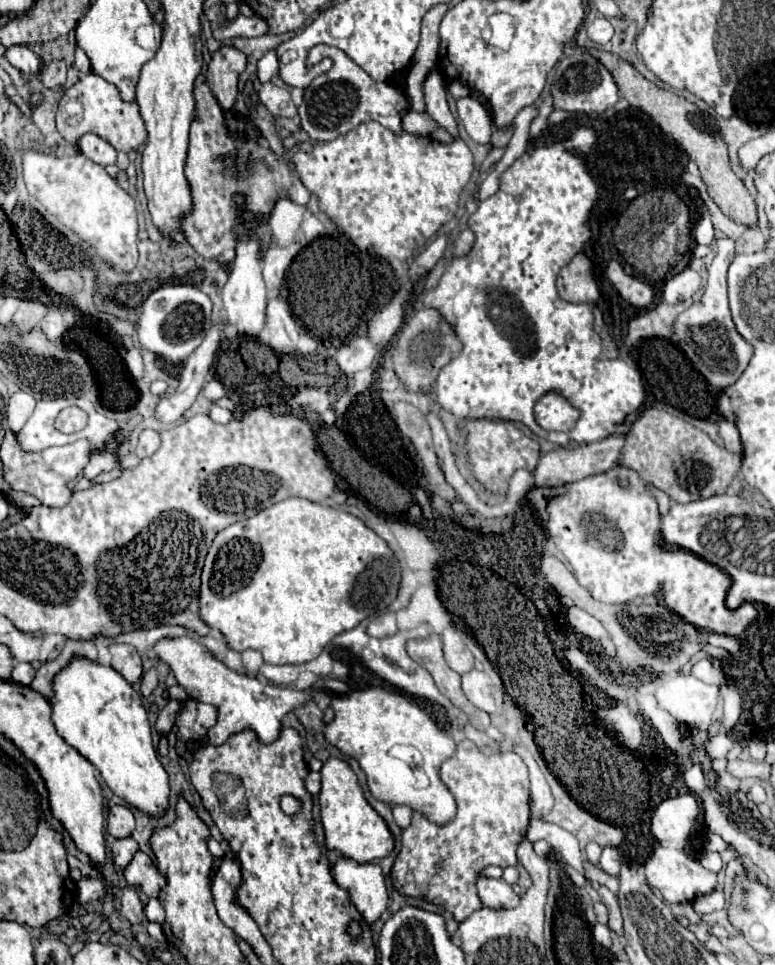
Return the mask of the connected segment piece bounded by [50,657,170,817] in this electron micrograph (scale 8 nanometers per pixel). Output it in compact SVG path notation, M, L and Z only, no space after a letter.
M74 657L70 665L54 677L52 687L54 687L54 697L50 699L54 711L52 721L56 725L58 735L74 749L78 749L78 753L84 755L100 771L102 779L114 791L114 795L124 799L130 807L144 811L146 815L152 817L164 815L168 811L170 801L170 781L152 745L152 731L146 709L142 705L140 695L132 689L132 685L112 667L104 667L102 663L94 663L84 657Z

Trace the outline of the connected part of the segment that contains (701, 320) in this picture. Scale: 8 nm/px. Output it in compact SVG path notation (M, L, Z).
M718 239L716 241L716 257L708 269L708 283L702 299L688 307L676 321L676 341L680 349L690 357L694 367L716 387L718 391L724 391L728 385L736 383L744 369L748 367L748 361L752 357L752 345L744 341L730 315L728 307L728 285L726 285L726 271L728 265L734 259L734 241L732 239Z

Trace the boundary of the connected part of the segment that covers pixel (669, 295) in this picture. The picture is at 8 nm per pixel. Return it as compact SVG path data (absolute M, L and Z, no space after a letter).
M686 267L682 273L674 275L668 283L666 283L666 303L670 305L676 305L680 301L686 301L690 299L700 287L700 275Z

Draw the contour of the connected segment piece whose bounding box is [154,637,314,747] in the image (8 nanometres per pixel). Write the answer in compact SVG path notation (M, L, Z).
M176 637L176 639L162 639L156 643L158 657L170 665L174 671L178 683L184 687L184 691L202 703L210 703L218 711L218 723L208 731L208 741L212 745L222 745L230 735L240 731L254 731L260 743L274 743L282 731L282 719L286 713L294 711L298 705L306 705L312 701L312 687L298 691L288 687L274 687L268 683L262 683L256 677L240 675L232 669L228 669L222 661L218 661L214 655L210 655L204 645L196 643L190 637Z

